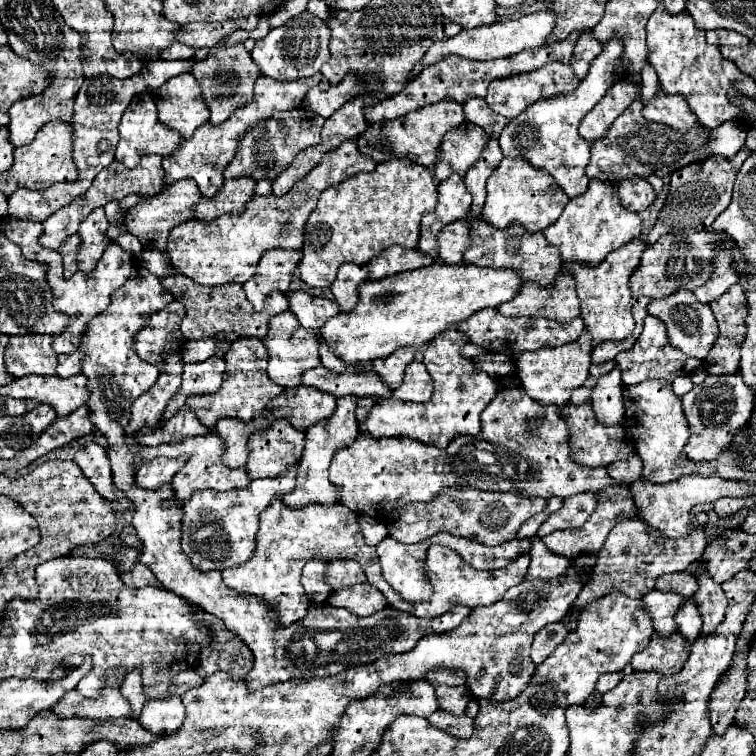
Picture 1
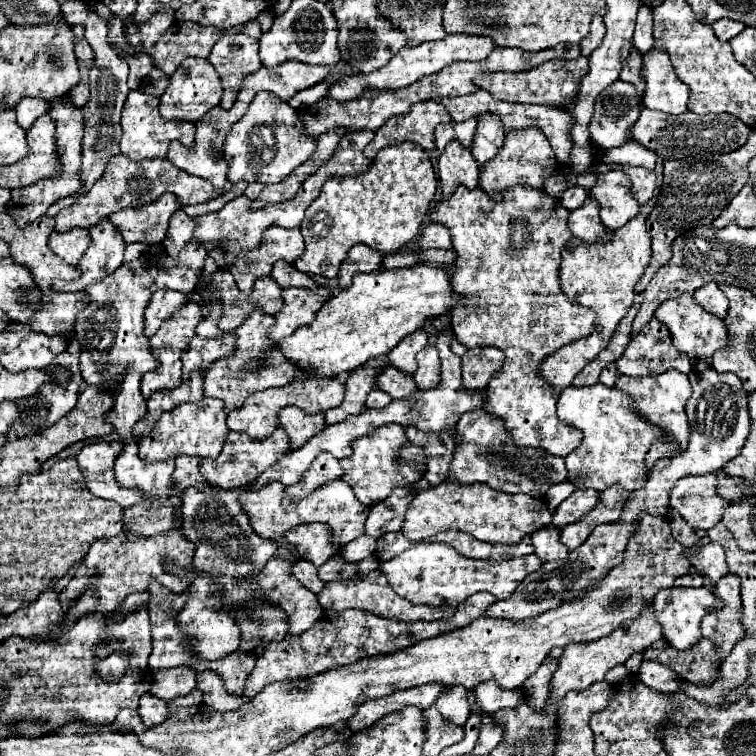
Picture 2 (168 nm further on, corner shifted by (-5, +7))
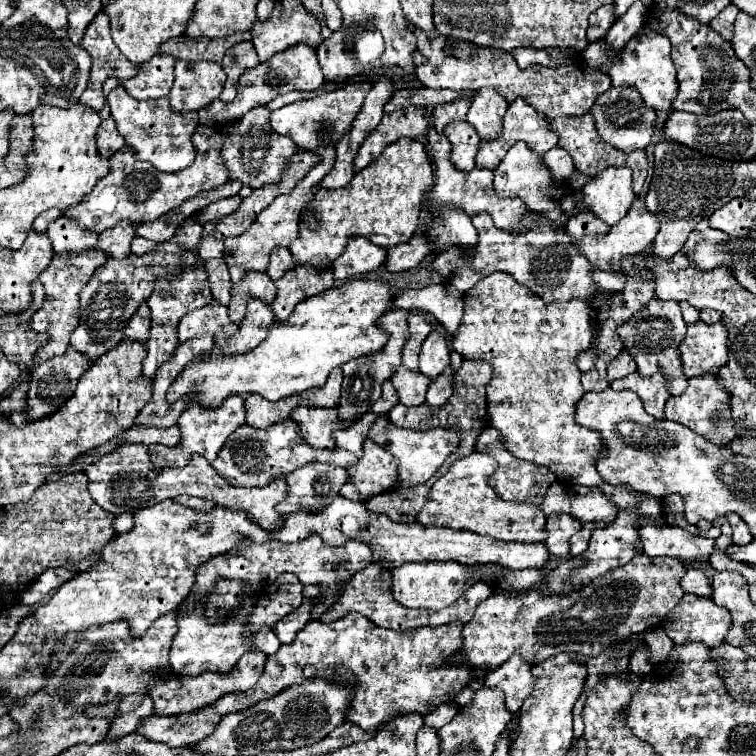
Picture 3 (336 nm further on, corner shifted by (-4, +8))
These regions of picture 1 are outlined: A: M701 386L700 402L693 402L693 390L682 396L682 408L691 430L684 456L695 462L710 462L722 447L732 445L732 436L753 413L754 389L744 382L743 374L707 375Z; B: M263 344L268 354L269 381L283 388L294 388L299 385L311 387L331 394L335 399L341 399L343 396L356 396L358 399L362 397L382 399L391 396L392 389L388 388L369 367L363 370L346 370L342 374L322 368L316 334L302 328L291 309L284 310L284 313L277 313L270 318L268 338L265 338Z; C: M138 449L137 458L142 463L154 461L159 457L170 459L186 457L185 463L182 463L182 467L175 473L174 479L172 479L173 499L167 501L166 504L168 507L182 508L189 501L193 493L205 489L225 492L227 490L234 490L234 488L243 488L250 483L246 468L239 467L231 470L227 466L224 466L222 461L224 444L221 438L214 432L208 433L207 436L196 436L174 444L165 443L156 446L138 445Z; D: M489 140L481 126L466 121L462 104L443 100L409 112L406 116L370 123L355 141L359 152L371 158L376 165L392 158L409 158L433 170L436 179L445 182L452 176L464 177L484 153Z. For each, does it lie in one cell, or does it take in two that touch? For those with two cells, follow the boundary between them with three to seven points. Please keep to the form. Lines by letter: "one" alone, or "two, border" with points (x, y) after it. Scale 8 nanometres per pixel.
A: one
B: two, border (320, 365), (307, 369), (300, 376), (300, 384)
C: one
D: two, border (465, 121), (451, 129), (443, 137), (439, 146), (438, 159), (432, 167), (433, 169)

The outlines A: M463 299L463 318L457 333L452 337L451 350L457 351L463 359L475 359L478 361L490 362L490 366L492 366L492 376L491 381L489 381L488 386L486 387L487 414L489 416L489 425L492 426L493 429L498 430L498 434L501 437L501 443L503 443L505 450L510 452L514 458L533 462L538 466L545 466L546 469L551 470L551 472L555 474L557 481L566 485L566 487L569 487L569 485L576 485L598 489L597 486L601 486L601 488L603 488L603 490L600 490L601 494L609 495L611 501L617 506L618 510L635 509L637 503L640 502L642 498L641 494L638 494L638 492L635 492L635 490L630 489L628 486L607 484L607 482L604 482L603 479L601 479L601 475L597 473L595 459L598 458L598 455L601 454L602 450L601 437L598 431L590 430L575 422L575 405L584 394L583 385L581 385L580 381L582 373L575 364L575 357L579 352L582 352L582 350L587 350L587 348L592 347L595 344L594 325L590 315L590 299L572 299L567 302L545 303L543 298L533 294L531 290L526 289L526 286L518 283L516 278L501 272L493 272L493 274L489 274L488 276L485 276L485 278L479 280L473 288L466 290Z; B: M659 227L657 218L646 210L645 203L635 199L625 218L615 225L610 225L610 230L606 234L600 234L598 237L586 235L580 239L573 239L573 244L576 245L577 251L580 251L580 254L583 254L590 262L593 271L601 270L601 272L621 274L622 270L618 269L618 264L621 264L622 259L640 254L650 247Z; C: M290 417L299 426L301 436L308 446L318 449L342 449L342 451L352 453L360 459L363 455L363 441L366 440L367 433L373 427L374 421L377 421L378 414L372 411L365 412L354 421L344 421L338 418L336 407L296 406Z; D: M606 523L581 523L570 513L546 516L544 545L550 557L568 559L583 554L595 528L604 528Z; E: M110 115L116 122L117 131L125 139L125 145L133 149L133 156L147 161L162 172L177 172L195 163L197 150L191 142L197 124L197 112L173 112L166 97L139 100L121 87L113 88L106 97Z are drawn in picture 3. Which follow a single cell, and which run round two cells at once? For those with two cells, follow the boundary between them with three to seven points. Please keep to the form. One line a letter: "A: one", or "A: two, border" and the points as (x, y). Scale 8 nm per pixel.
A: one
B: one
C: two, border (350, 421), (345, 427), (340, 427), (331, 436), (334, 448)
D: two, border (582, 523), (568, 540), (569, 553), (571, 555)
E: one

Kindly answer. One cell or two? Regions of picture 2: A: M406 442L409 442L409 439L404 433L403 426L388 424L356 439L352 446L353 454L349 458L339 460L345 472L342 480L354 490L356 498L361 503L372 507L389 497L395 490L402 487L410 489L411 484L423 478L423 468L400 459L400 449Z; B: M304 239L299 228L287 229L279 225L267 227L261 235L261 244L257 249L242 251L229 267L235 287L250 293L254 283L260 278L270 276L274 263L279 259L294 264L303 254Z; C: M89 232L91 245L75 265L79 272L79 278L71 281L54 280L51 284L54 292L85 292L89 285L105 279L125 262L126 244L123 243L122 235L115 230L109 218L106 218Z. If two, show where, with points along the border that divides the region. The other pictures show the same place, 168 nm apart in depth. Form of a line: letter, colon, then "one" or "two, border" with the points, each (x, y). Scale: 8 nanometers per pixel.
A: one
B: one
C: one

